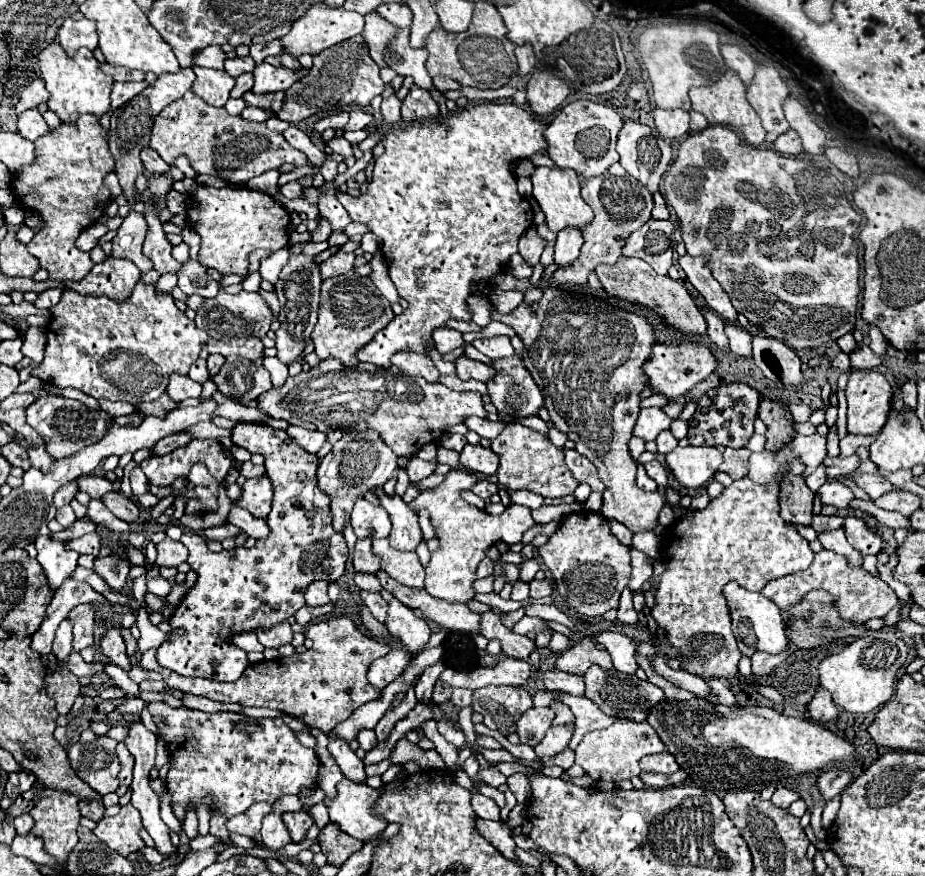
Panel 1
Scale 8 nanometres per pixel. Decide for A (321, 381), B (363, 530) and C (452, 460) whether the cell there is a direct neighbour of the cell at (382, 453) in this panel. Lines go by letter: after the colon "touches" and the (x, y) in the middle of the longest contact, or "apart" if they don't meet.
A: touches (380, 437)
B: touches (353, 505)
C: apart

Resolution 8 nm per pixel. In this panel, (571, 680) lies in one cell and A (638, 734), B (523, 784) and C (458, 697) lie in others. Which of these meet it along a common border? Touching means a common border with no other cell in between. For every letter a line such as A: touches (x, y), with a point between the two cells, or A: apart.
A: apart
B: apart
C: apart

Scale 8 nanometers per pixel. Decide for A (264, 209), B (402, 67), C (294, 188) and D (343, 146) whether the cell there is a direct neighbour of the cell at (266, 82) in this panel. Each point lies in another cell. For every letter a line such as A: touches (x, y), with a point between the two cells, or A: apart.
A: apart
B: apart
C: apart
D: apart

